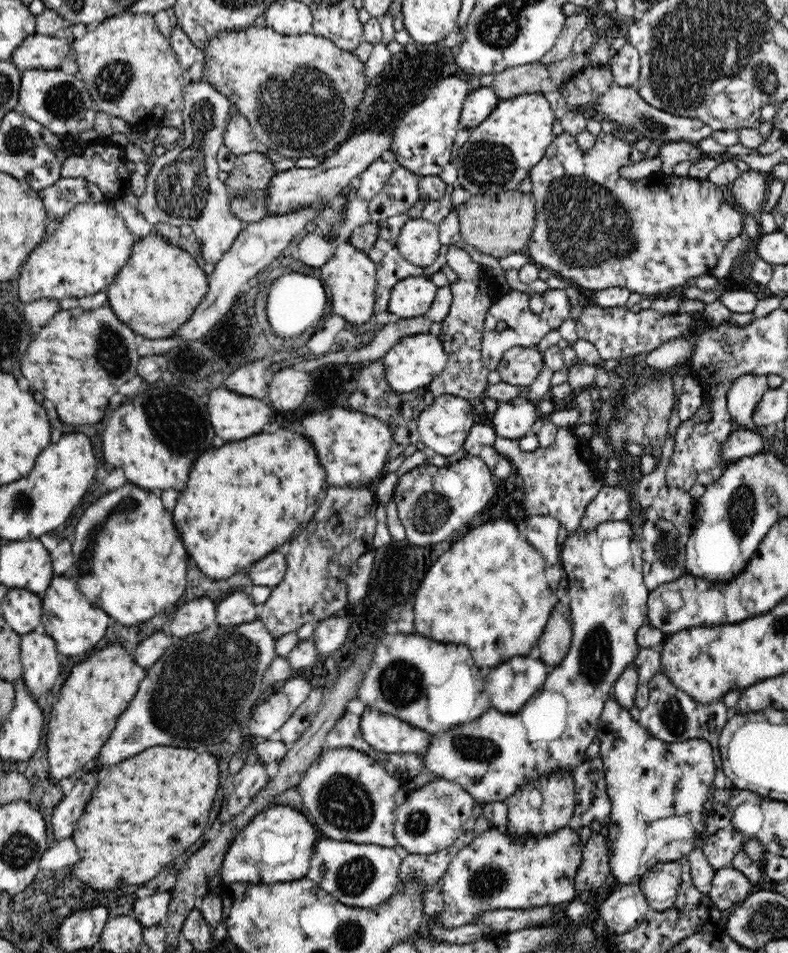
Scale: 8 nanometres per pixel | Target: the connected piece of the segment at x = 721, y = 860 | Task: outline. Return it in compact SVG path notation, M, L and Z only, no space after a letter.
M734 827L717 829L709 834L701 849L714 872L731 866L734 856L742 851L743 837L744 835Z

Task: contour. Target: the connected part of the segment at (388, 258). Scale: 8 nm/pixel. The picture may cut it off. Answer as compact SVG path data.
M402 213L375 223L378 239L374 240L367 255L376 265L375 308L381 317L388 311L390 292L398 280L424 274L424 267L408 262L397 247L398 236L408 219L408 213Z

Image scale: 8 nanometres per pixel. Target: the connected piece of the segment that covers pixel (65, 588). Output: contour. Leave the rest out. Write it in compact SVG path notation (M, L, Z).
M63 575L55 576L50 586L40 596L42 601L40 630L54 639L61 657L84 654L92 650L98 644L98 640L104 638L104 632L110 626L110 616L100 608L92 606L86 600L86 596L78 590L74 580Z

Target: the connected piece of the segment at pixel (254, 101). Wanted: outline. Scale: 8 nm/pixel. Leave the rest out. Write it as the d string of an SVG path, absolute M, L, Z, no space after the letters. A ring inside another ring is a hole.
M254 26L247 31L214 37L203 56L207 62L204 80L230 99L234 110L249 120L256 138L282 158L308 156L323 159L334 153L348 138L368 86L366 65L357 55L314 33L288 36L270 28Z

